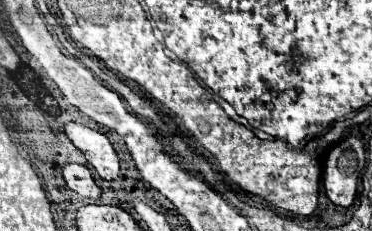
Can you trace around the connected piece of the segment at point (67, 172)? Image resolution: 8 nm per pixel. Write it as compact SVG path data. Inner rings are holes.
M67 164L63 166L63 178L67 182L67 186L85 196L85 198L91 198L91 200L99 200L103 196L103 190L97 186L97 182L93 180L91 172L87 166L81 166L81 164Z

